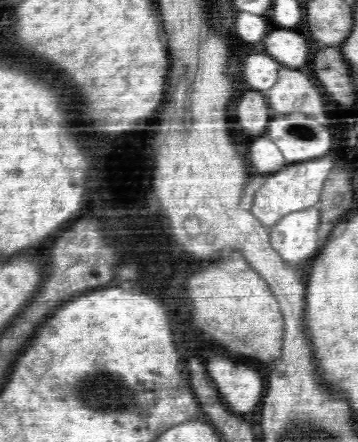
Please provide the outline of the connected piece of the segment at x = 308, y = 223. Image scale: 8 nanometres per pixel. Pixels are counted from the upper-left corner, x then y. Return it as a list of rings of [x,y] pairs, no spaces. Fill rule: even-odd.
[[[313,206],[299,212],[283,216],[277,224],[271,226],[269,243],[283,257],[283,260],[297,264],[307,258],[315,258],[323,246],[319,241],[319,206]]]

